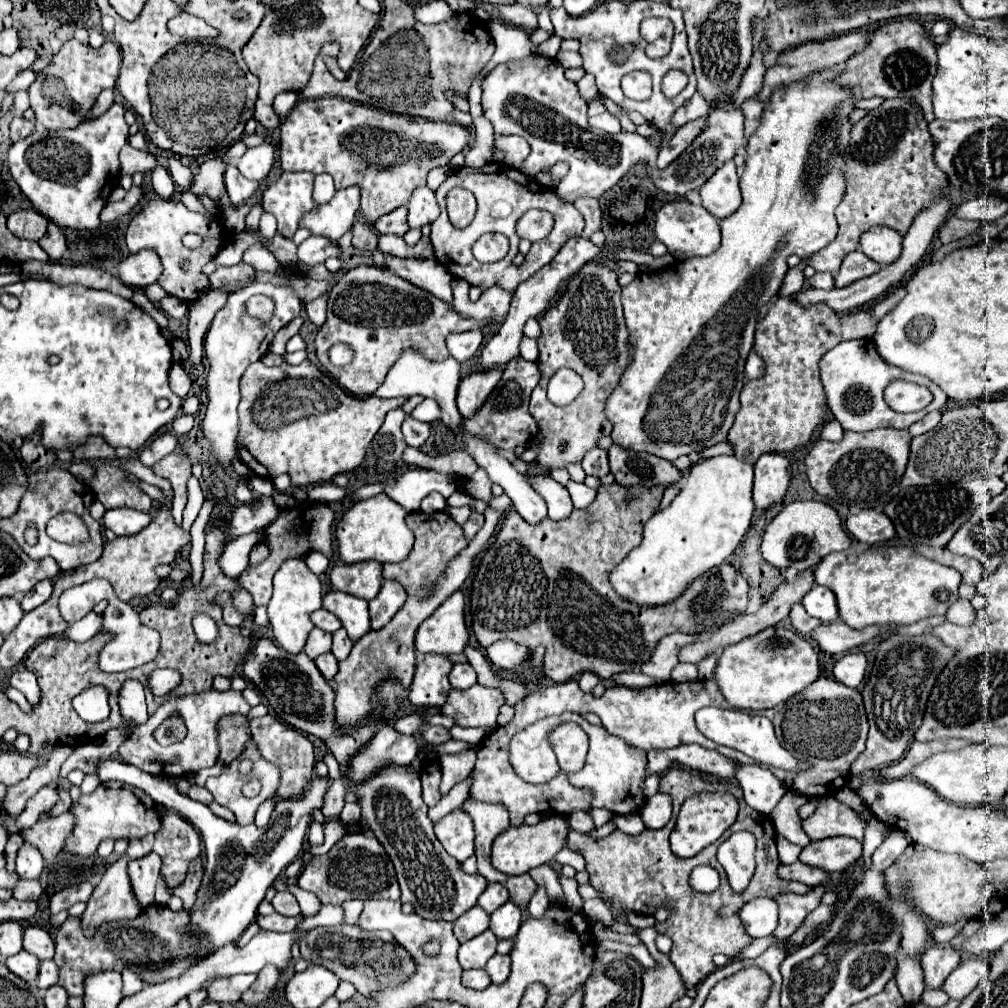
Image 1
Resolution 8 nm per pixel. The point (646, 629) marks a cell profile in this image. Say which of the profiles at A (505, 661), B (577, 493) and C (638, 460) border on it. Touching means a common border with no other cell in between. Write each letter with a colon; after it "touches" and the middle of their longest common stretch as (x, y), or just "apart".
A: touches (512, 640)
B: touches (589, 504)
C: touches (639, 485)

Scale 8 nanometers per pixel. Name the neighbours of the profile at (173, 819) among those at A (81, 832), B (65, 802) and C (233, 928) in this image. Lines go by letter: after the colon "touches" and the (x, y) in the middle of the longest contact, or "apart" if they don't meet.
A: touches (160, 823)
B: apart
C: touches (191, 825)

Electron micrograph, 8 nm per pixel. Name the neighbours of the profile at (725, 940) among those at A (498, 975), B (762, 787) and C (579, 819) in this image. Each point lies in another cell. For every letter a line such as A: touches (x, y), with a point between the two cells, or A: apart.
A: apart
B: touches (746, 801)
C: touches (579, 831)

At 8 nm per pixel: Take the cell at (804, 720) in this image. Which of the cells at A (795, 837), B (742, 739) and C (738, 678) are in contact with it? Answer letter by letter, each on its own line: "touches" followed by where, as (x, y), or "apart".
A: touches (798, 793)
B: touches (787, 750)
C: touches (793, 695)

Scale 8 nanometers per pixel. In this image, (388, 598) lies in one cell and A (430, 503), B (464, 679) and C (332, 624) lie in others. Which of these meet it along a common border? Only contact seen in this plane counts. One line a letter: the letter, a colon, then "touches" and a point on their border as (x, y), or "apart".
A: apart
B: apart
C: apart

